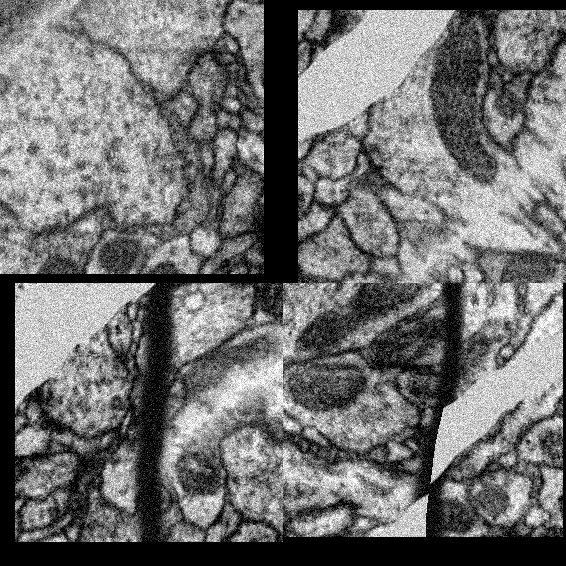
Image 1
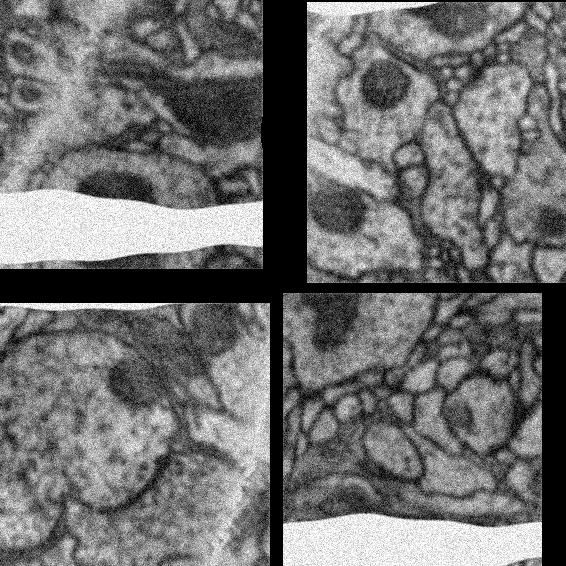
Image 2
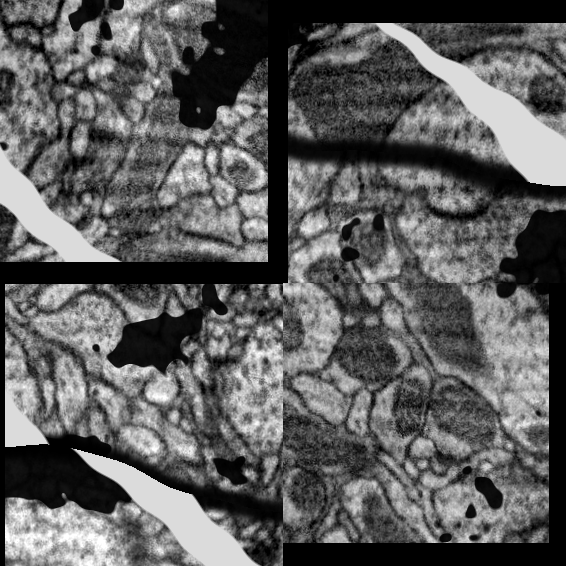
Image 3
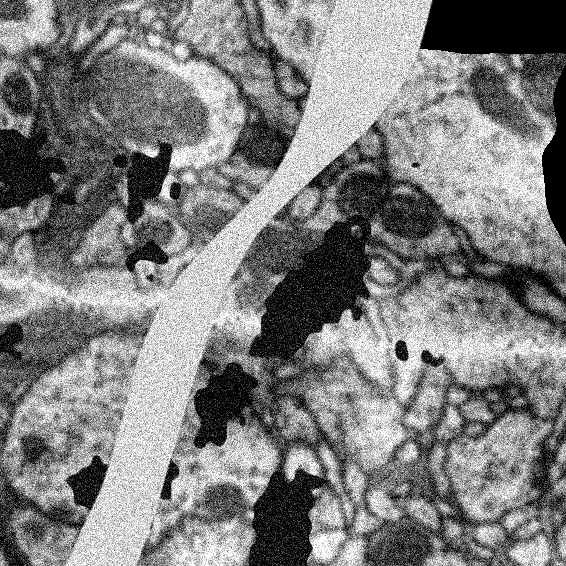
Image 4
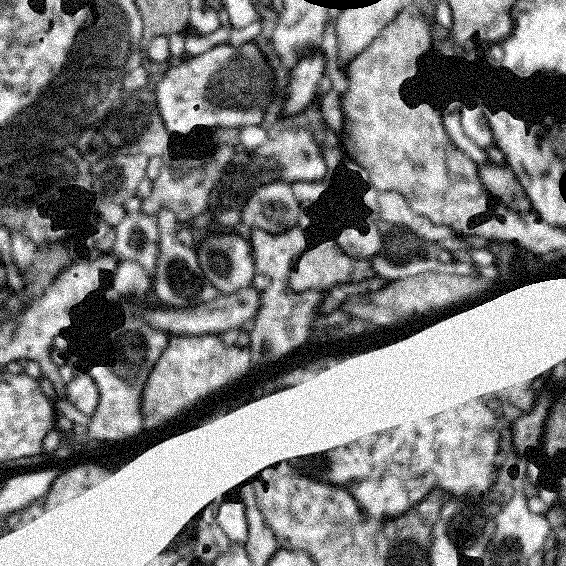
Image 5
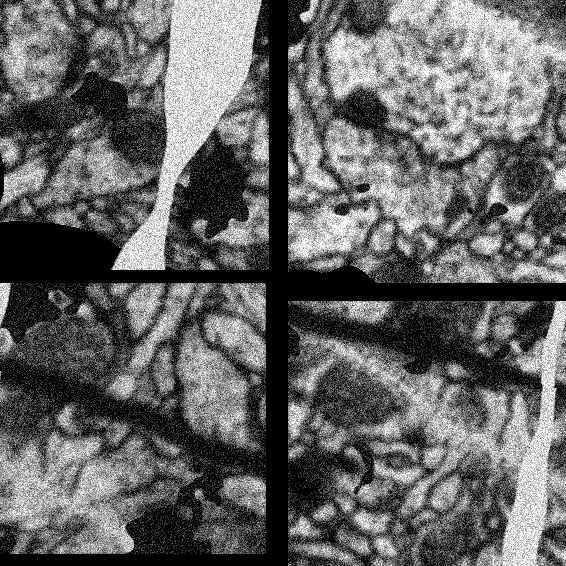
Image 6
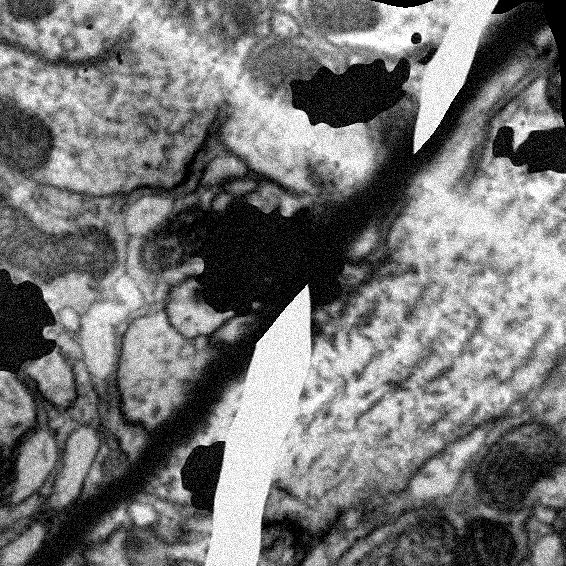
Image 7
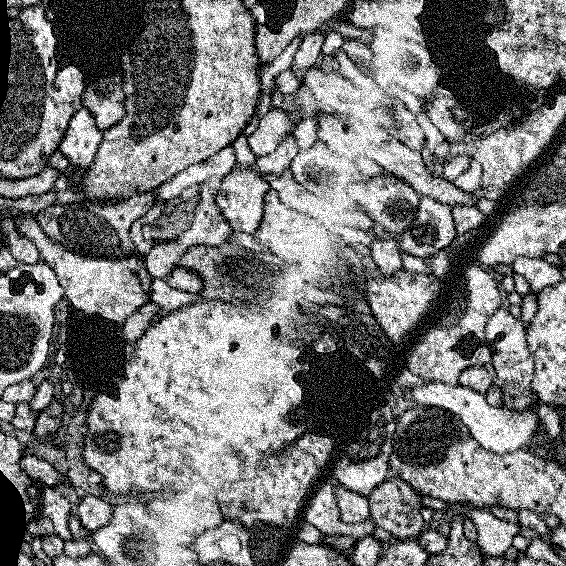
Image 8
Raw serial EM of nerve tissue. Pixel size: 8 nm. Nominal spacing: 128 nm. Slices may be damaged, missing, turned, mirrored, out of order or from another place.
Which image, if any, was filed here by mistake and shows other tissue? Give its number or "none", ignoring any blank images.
7

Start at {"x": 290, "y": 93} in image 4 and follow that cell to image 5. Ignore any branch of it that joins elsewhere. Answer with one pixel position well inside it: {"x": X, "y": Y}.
{"x": 157, "y": 51}

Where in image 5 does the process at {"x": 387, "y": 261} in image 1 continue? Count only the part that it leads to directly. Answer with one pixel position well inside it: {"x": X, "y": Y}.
{"x": 384, "y": 270}

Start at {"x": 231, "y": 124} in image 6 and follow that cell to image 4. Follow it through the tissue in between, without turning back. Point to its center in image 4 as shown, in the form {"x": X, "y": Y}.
{"x": 325, "y": 545}

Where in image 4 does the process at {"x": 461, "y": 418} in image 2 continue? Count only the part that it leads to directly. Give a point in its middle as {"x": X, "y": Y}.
{"x": 157, "y": 229}

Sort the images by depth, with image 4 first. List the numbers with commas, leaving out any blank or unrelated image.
4, 3, 6, 5, 1, 8, 2

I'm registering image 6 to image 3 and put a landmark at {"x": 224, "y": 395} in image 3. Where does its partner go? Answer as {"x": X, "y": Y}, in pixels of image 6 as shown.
{"x": 75, "y": 52}

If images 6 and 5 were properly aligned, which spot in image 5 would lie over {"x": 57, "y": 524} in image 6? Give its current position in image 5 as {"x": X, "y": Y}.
{"x": 296, "y": 327}

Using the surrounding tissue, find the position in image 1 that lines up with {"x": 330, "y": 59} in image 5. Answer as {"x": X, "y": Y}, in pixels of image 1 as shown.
{"x": 340, "y": 24}

